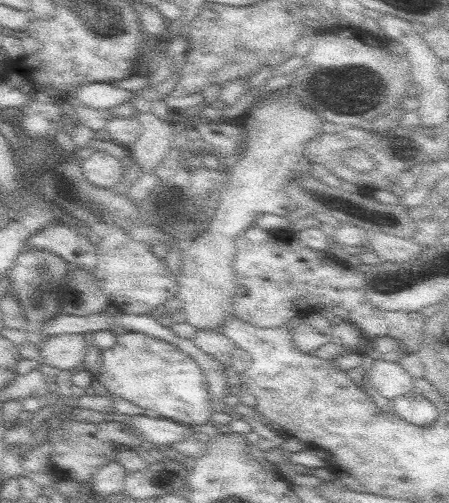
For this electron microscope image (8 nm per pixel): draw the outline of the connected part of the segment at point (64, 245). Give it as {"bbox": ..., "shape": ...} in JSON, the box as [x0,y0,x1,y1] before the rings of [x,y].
{"bbox":[24,220,97,272],"shape":[[[63,220],[49,223],[43,230],[33,234],[24,249],[53,252],[74,268],[83,268],[87,272],[93,272],[97,264],[95,246],[91,244],[91,240],[69,224],[63,224]]]}

